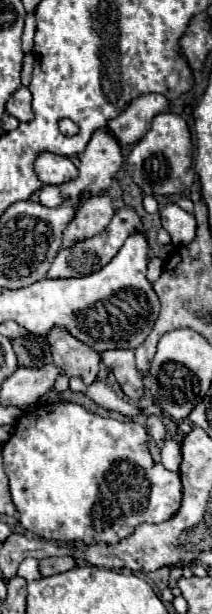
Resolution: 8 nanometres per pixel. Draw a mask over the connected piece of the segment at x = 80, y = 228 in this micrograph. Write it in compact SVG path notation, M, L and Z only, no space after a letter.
M106 195L86 197L76 209L76 217L68 223L64 231L62 247L68 249L70 245L76 245L78 241L96 237L108 227L112 217L114 217L114 207L110 197Z

